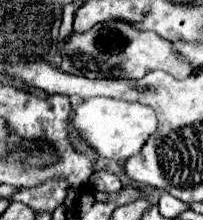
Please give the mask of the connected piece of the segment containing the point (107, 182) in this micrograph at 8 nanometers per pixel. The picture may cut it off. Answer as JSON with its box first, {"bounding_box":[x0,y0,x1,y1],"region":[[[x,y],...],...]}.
{"bounding_box":[90,171,122,193],"region":[[[96,171],[92,177],[90,177],[90,185],[96,189],[96,191],[102,191],[102,193],[116,193],[122,189],[120,185],[120,179],[116,175],[112,175],[110,171]]]}

